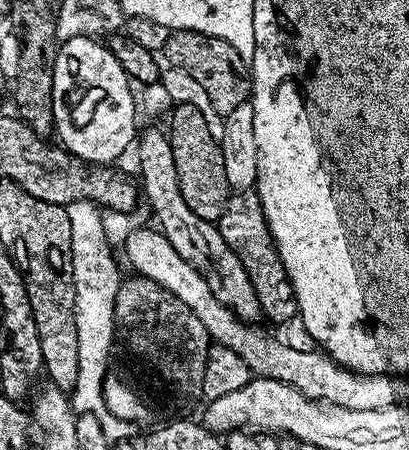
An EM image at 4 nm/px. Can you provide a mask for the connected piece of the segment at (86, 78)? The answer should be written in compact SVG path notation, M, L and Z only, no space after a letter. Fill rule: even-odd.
M67 38L57 47L53 61L53 128L60 145L74 158L86 164L113 164L125 149L134 145L139 134L139 106L131 79L120 67L119 60L112 55L108 45L96 38Z

